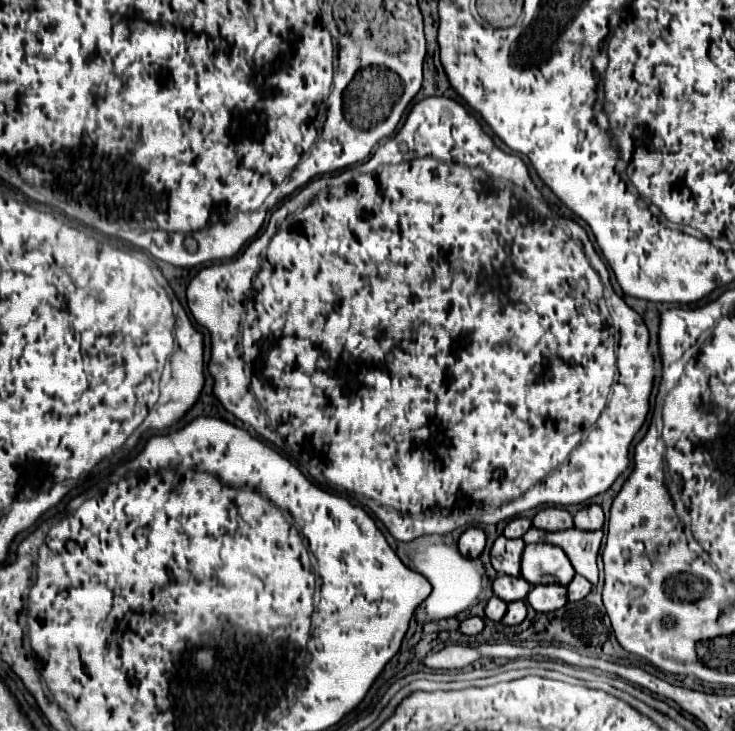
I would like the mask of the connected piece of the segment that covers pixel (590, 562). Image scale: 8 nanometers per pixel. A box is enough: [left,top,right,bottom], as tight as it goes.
[522,526,602,584]

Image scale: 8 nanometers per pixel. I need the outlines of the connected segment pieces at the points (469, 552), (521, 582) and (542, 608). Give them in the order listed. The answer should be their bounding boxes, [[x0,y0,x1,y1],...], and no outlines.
[[458,528,486,558],[492,576,530,602],[528,584,566,612]]

